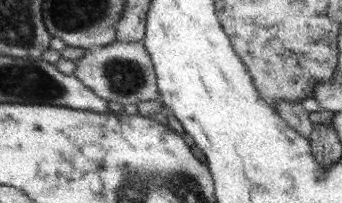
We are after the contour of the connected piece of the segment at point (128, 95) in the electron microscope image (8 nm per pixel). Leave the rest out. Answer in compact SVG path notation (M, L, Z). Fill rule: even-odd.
M143 40L133 43L114 41L97 49L86 50L85 55L82 55L75 65L75 77L100 99L118 102L133 110L140 102L160 98L157 74Z

